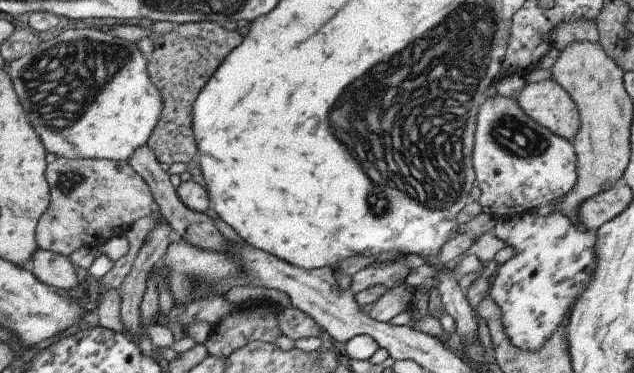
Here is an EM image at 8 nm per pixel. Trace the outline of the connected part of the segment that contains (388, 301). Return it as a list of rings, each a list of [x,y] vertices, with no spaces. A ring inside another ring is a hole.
[[[395,287],[387,290],[371,306],[367,313],[371,319],[377,322],[386,323],[391,318],[403,311],[409,310],[412,305],[413,293],[411,289]]]

